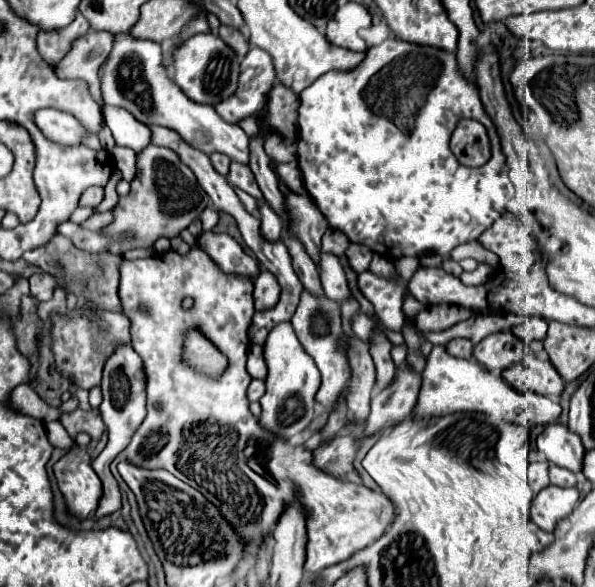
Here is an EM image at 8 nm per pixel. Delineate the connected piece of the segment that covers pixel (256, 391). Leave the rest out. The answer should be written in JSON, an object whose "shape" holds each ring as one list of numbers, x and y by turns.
{"shape":[[252,379,250,387,248,387,248,401,260,401,260,397,264,395,264,381,262,379]]}

